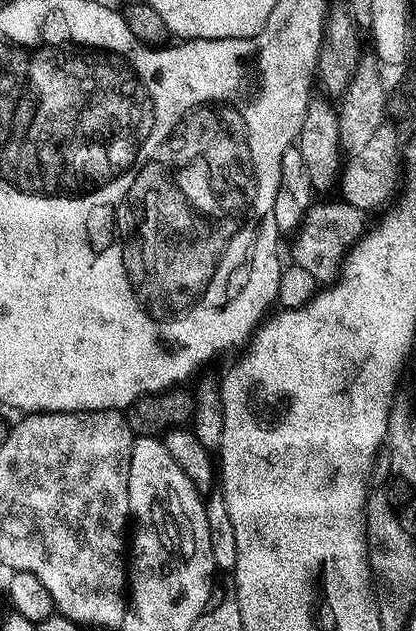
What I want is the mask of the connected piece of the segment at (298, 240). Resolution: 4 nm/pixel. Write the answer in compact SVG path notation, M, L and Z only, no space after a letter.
M324 203L313 205L305 215L300 230L295 232L292 243L291 262L297 267L306 269L310 277L316 279L317 284L331 285L341 278L344 257L348 247L356 242L364 231L364 223L349 203Z

